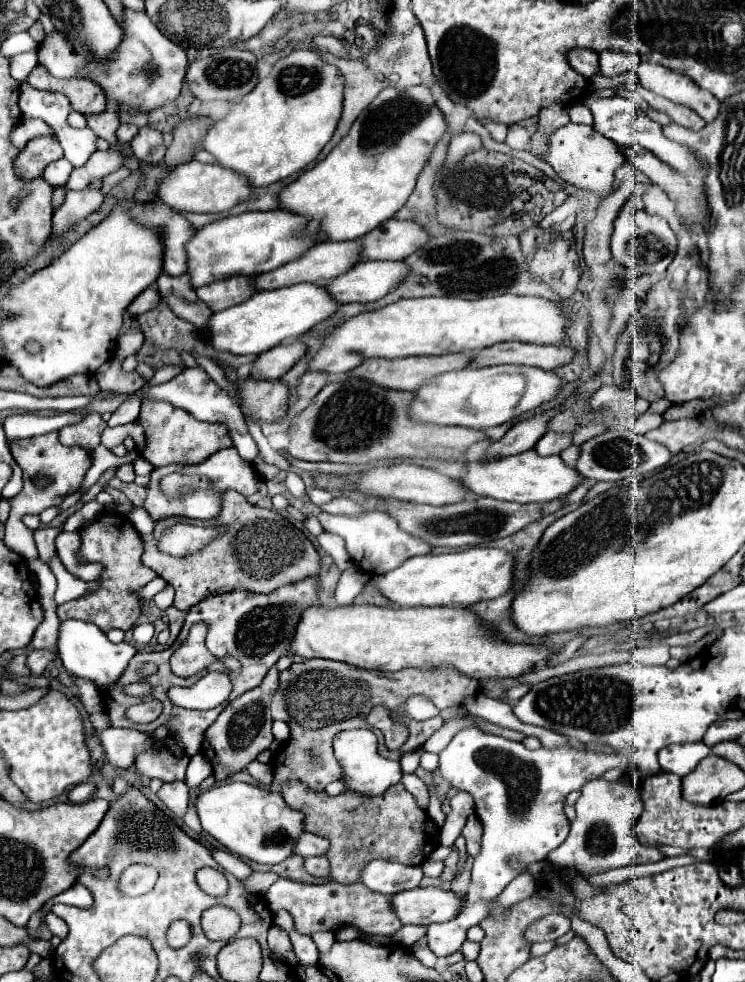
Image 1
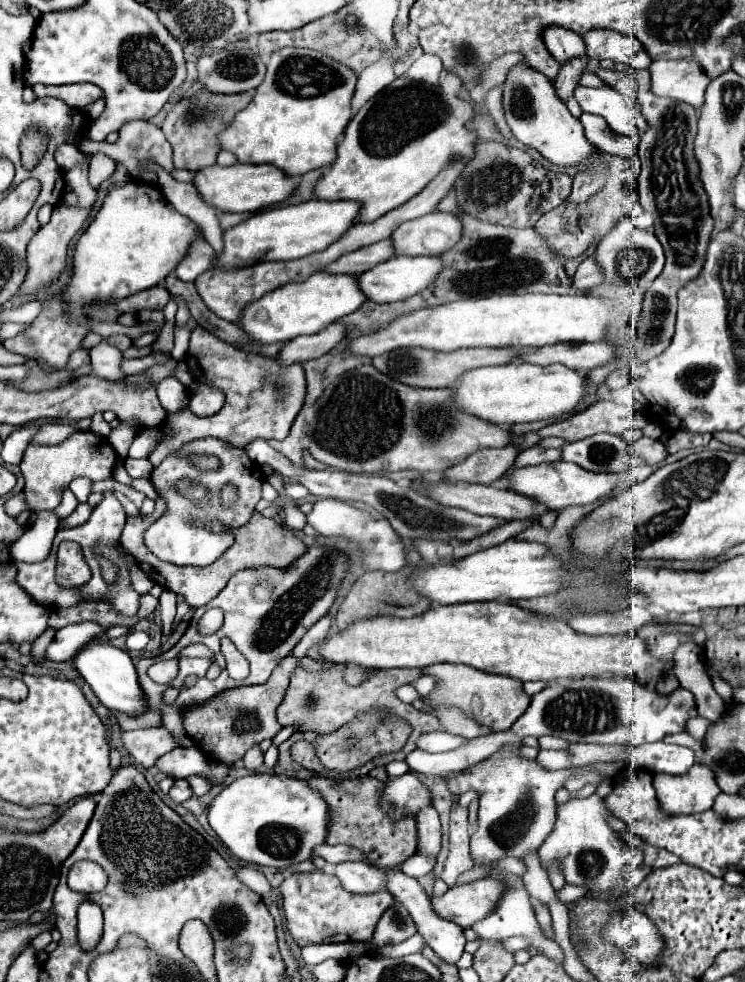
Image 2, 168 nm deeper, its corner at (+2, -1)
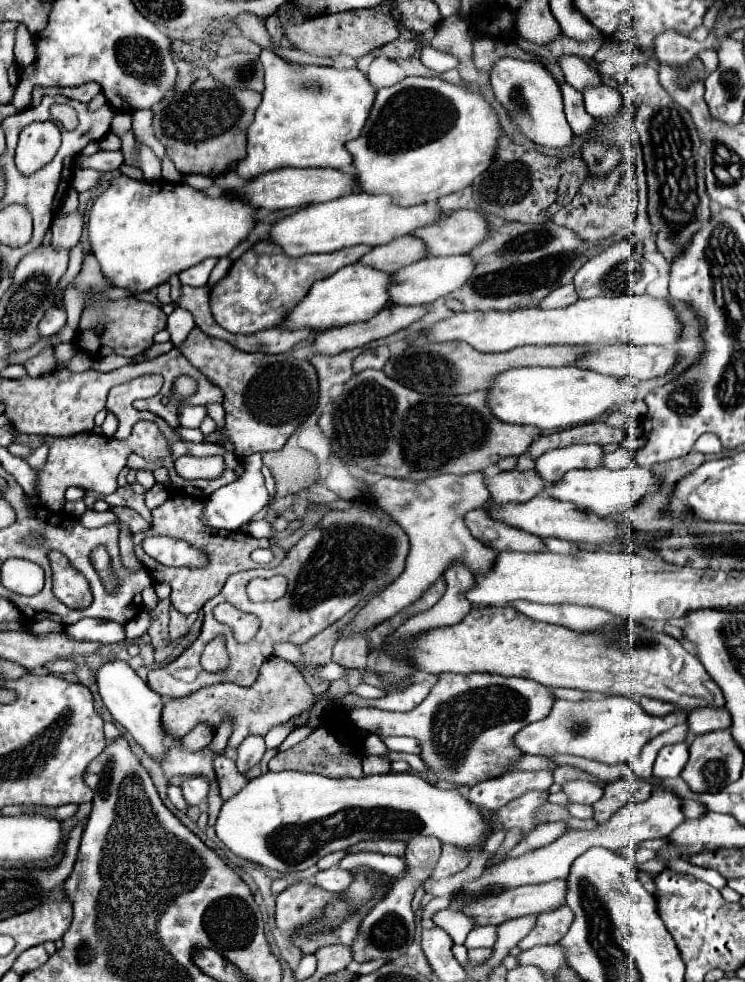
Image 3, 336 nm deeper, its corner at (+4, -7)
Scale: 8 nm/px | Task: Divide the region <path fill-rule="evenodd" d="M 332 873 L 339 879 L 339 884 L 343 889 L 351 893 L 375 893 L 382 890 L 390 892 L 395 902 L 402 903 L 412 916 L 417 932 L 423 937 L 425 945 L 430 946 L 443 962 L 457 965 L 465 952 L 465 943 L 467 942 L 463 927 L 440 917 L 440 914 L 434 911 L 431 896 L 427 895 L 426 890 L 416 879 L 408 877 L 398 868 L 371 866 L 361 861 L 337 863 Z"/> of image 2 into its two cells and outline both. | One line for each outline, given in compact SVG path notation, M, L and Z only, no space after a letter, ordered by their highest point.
M361 861L337 863L332 872L343 889L351 893L375 893L386 890L386 877L375 866Z
M375 866L375 869L379 869L386 877L386 890L392 894L395 902L402 903L412 916L417 932L423 937L425 945L430 946L443 962L457 965L462 954L465 952L465 943L467 942L463 927L460 927L453 921L440 917L440 914L434 911L431 896L427 895L426 890L422 888L422 885L416 879L408 877L408 875L394 867Z

